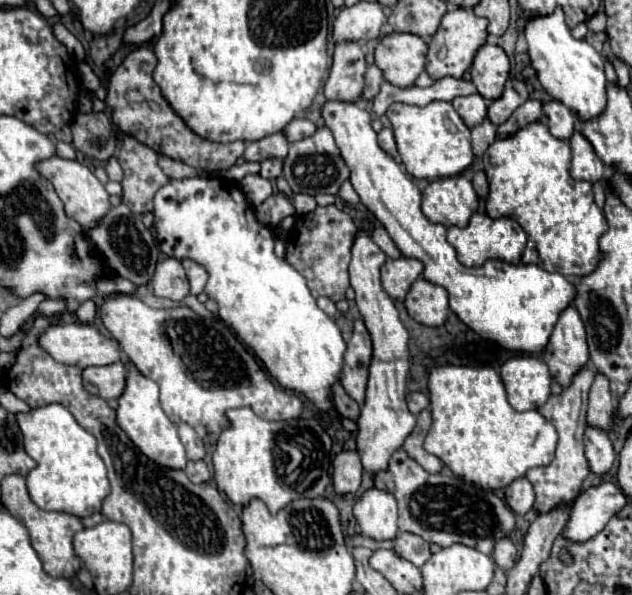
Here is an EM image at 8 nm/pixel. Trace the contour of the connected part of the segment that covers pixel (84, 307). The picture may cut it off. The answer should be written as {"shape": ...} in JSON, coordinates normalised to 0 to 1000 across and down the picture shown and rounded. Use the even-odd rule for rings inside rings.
{"shape":[[[136,504],[120,523],[120,534],[128,543],[144,543],[150,538],[155,514],[146,504]]]}

